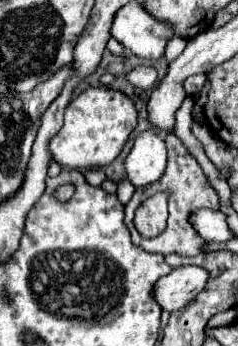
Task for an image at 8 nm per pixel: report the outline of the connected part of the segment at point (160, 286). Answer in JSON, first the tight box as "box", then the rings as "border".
{"box":[155,266,209,312],"border":[[[181,266],[163,276],[155,286],[155,300],[167,312],[181,310],[205,288],[209,272],[201,266]]]}

